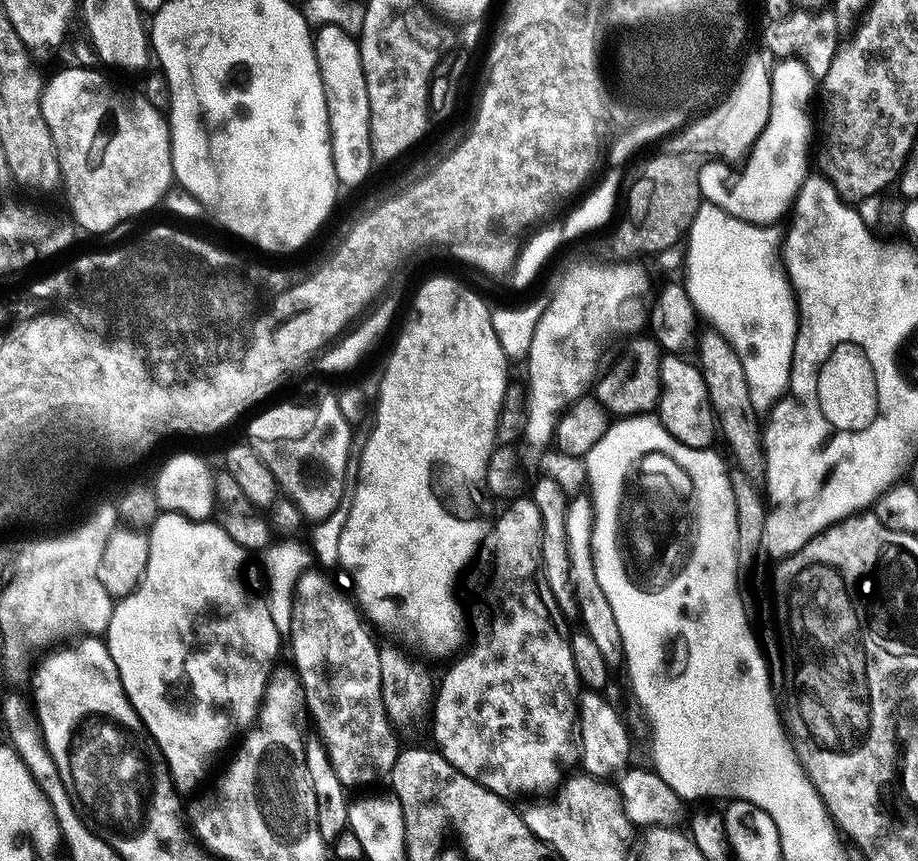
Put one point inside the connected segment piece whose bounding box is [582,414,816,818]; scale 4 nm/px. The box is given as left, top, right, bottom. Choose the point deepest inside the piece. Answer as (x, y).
(697, 667)

